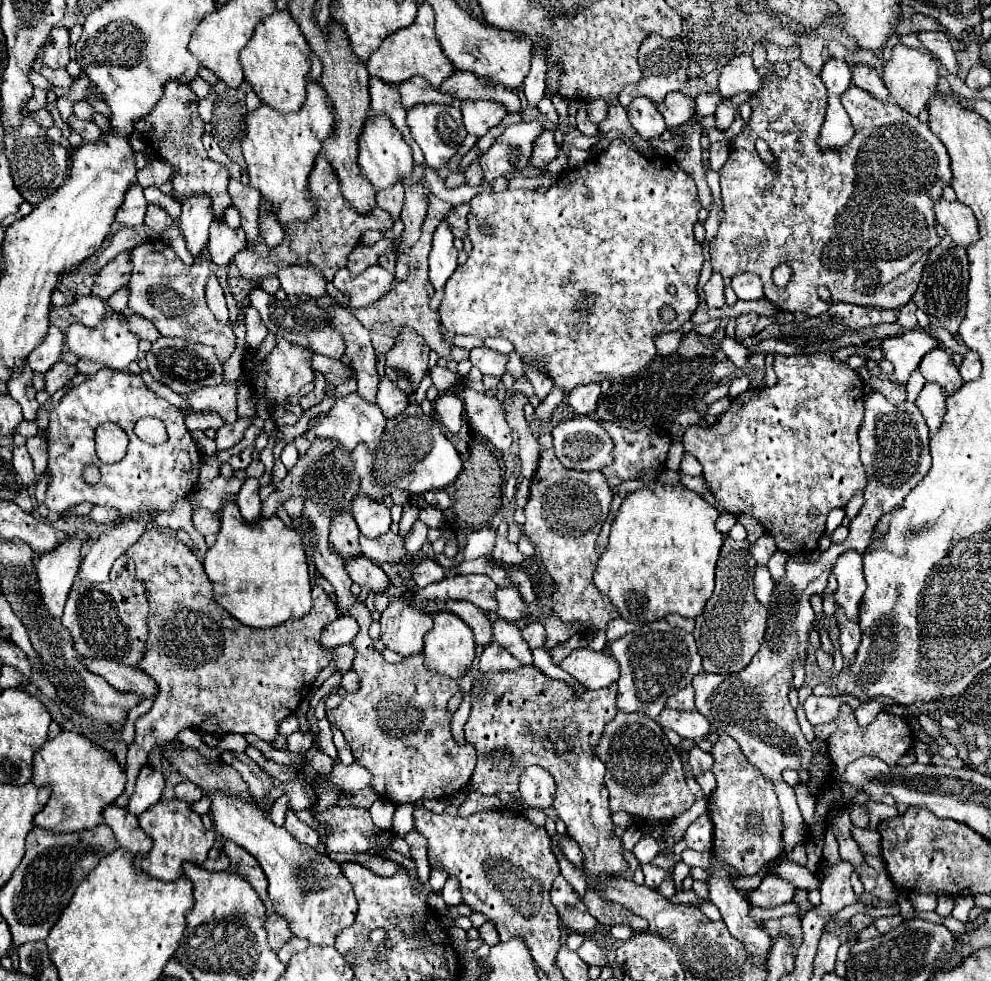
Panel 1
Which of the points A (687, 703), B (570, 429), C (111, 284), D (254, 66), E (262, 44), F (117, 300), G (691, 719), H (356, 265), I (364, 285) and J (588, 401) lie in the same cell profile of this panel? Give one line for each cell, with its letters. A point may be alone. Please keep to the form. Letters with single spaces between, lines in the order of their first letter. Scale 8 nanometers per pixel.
A
B
C
D E
F
G
H
I
J

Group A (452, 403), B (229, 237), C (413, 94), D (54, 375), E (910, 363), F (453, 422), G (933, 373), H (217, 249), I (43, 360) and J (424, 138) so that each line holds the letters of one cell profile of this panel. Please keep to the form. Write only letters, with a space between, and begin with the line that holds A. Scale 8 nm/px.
A F
B H
C
D
E
G
I
J

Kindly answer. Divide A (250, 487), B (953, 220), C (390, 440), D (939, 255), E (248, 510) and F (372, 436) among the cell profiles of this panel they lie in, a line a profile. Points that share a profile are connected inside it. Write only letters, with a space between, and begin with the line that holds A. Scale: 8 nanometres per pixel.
A E
B
C
D
F

